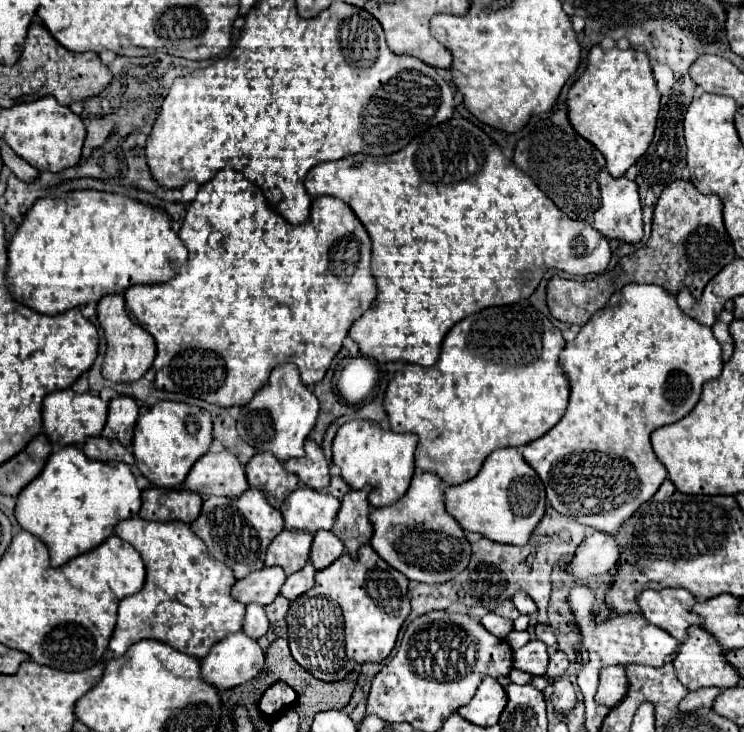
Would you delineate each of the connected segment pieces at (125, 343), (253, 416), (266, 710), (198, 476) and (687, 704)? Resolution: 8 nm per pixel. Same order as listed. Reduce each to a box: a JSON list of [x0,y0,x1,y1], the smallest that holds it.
[[98,294,156,382],[238,364,318,462],[260,684,296,716],[182,450,250,496],[680,688,720,712]]

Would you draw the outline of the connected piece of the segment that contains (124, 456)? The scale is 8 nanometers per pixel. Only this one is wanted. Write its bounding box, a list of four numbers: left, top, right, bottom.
[84,436,134,466]

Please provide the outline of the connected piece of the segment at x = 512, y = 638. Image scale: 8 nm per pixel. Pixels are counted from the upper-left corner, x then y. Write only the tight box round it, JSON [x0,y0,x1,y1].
[506,630,530,650]

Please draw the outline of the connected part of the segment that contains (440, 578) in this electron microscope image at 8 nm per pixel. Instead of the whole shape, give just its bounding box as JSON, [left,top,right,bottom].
[370,472,472,584]

